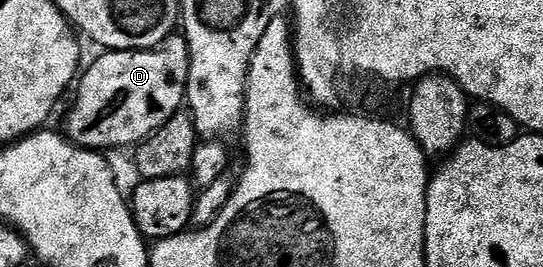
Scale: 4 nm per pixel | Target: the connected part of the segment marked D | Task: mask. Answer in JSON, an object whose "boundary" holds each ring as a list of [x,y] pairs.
{"boundary":[[[173,34],[161,47],[147,52],[108,50],[100,55],[104,56],[83,69],[74,88],[76,101],[63,128],[67,139],[78,147],[89,150],[131,149],[149,140],[185,107],[190,62],[188,44],[183,35]]]}

